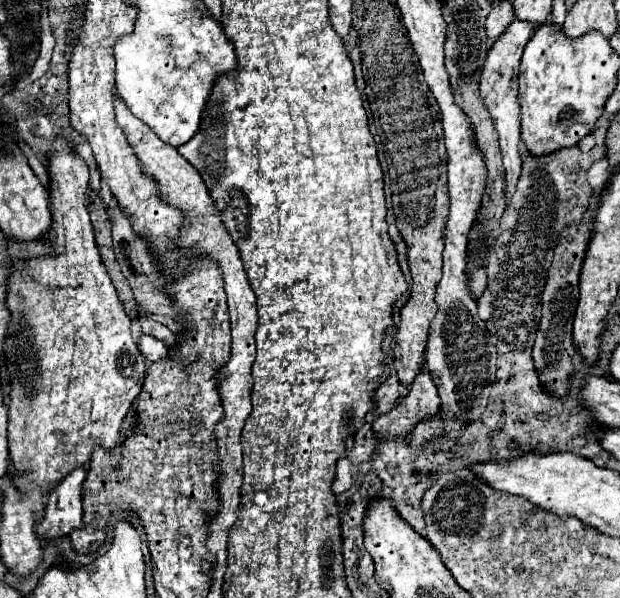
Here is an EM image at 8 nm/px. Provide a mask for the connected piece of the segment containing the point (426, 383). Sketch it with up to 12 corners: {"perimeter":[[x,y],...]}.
{"perimeter":[[429,369],[417,373],[409,393],[373,421],[379,437],[407,435],[417,421],[439,411]]}

